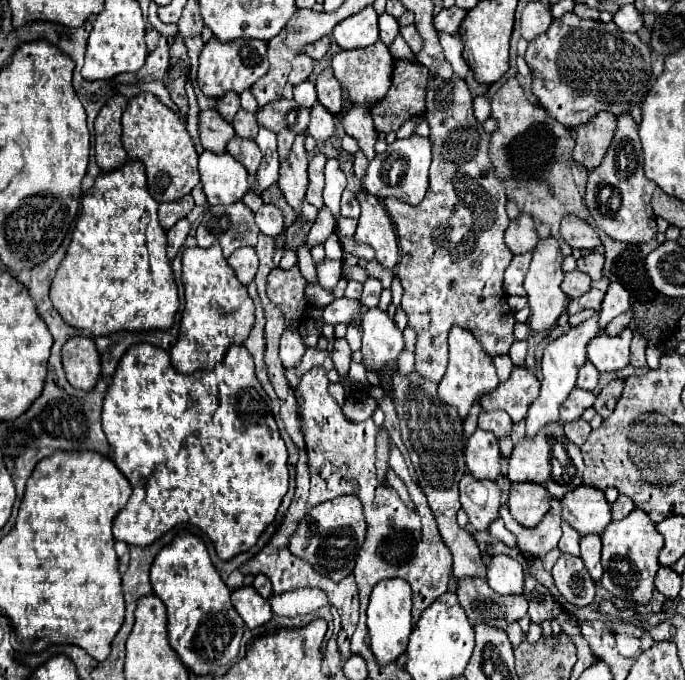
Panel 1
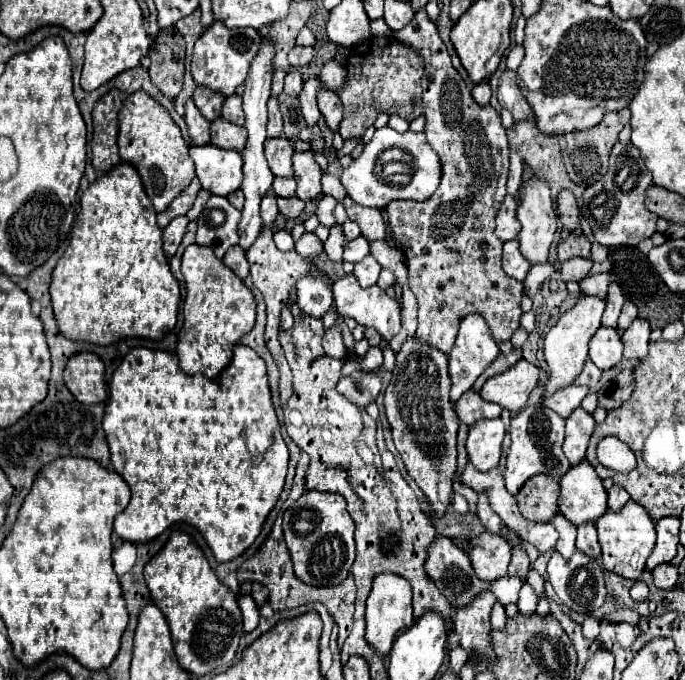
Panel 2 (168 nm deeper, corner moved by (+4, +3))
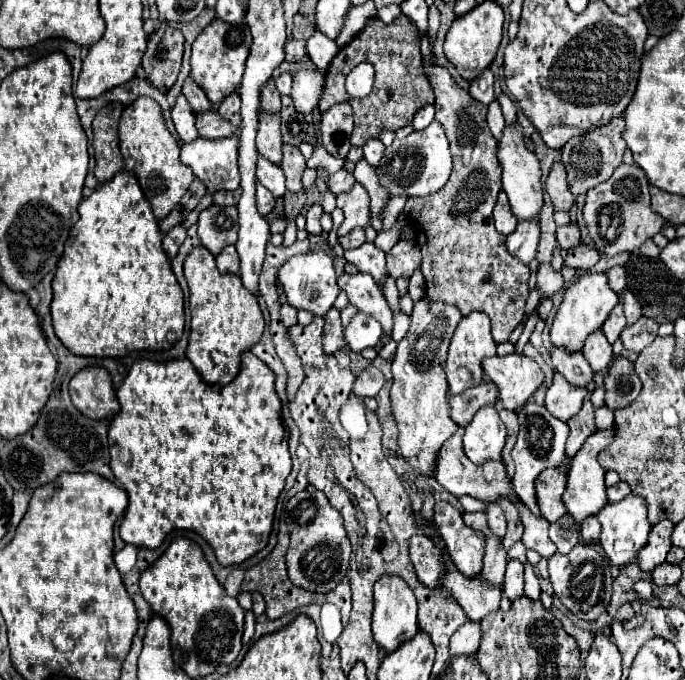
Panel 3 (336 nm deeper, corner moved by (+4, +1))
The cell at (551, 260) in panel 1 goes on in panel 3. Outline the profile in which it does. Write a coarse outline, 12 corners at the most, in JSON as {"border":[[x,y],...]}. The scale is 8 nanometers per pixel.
{"border":[[521,127],[499,143],[503,191],[519,221],[539,221],[543,181],[539,159]]}

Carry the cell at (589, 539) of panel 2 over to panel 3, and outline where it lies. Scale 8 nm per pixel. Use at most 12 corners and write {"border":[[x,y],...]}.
{"border":[[587,517],[581,523],[583,543],[599,541],[601,525],[597,517]]}

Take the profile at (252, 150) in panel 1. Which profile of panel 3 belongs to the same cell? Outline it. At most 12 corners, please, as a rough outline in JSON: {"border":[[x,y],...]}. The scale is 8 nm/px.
{"border":[[215,111],[197,115],[205,139],[225,139],[239,129]]}

